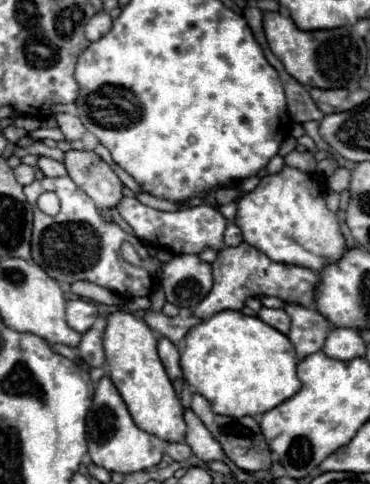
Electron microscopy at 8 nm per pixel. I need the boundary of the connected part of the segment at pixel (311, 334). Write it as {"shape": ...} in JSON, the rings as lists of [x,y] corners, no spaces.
{"shape":[[[286,304],[284,310],[288,312],[288,316],[292,320],[288,338],[296,348],[298,360],[302,360],[304,356],[308,356],[312,352],[318,352],[324,346],[328,332],[332,330],[330,322],[320,312],[316,312],[316,308]]]}

